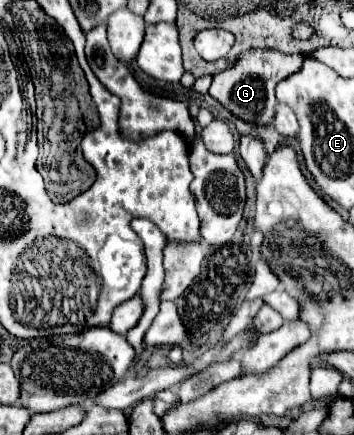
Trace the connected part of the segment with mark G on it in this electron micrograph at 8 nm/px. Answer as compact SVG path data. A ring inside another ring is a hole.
M247 50L241 54L237 64L213 76L209 94L235 118L241 118L253 126L267 126L275 116L275 86L285 80L285 76L299 72L301 64L303 56L299 54L283 54L279 50Z

